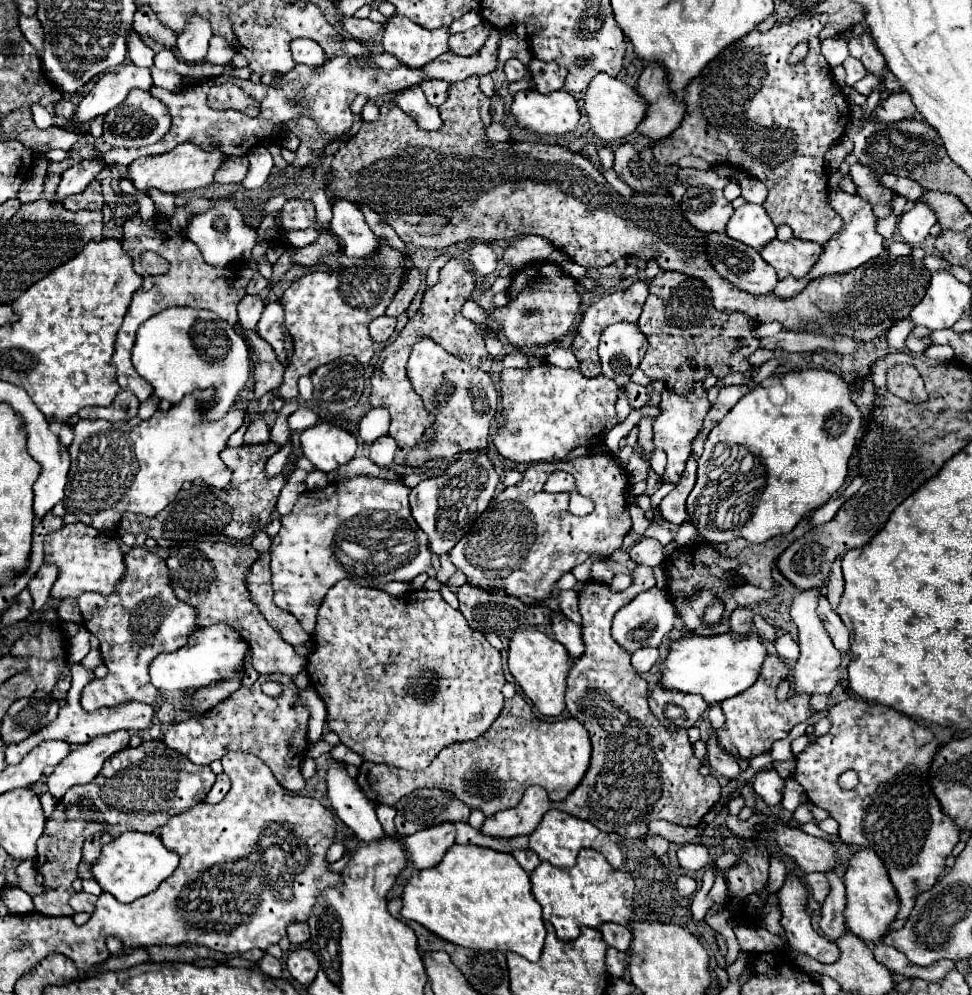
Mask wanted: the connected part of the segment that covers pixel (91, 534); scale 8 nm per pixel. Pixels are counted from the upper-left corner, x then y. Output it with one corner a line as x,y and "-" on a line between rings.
85,523
65,525
63,529
45,535
43,543
45,543
45,563
55,565
59,569
57,581
51,587
51,595
57,599
79,597
81,593
109,595
115,591
115,585
125,575
127,567
119,543

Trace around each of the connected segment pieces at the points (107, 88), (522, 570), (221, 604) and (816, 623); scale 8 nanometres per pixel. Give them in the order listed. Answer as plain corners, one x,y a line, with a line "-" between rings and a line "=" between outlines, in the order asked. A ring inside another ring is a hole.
127,63
127,65
121,65
121,67
101,75
97,79
97,83
93,85
91,93
81,99
79,111
75,113
75,117
61,119
59,127
69,127
69,125
73,125
75,119
85,123
97,115
105,115
109,109
115,109
119,103
123,103
127,93
133,87
147,89
147,91
153,87
149,69
141,69
133,63
=
587,455
587,457
575,457
571,461
555,461
555,463
535,463
529,465
523,473
523,479
513,485
503,489
493,503
481,513
477,523
471,527
469,535
449,551
451,563
465,573
467,583
485,591
505,591
511,597
521,599
525,605
533,607
537,603
543,603
545,599
551,597
551,587
555,581
559,581
561,575
573,571
579,563
587,561
591,553
603,553
609,557
613,551
621,549
623,537
631,529
631,517
627,509
627,499
625,491
629,487
627,475
617,467
611,455
-
553,471
567,471
575,477
575,487
579,495
585,495
593,499
595,511
585,517
577,517
569,513
569,493
547,493
543,489
547,477
=
195,543
189,549
183,549
167,559
169,575
171,575
171,587
175,595
197,607
197,623
201,627
209,627
213,623
227,623
235,625
233,629
247,641
247,645
253,649
251,665
259,675
271,675
271,673
287,673
297,675
305,669
307,659
295,655
293,647
281,639
281,635
265,621
261,611
253,605
247,593
245,585
245,573
249,571
249,565
259,557
259,551
255,551
251,545
243,543
=
813,587
807,591
801,591
795,595
793,605
791,605
791,617
799,629
799,649
801,649
801,657
793,667
793,693
797,695
815,695
815,693
825,693
829,695
833,691
833,687
839,681
839,663
841,663
841,653
833,647
833,641
823,625
823,621
817,615
817,603
819,603
819,595
821,589

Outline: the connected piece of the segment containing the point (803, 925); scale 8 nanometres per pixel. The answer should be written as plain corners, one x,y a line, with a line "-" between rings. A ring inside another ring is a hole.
787,875
779,889
781,925
789,939
789,951
801,951
821,963
835,963
839,959
839,947
815,933
807,915
807,885
797,875

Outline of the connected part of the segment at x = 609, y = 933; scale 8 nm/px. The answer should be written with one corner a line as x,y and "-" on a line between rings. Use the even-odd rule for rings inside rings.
605,923
599,927
605,943
609,947
615,947
619,951
627,951
629,943
631,943
631,931
627,925
617,925
617,923

